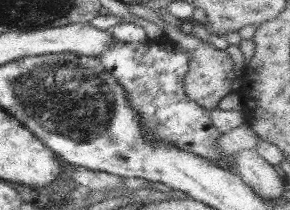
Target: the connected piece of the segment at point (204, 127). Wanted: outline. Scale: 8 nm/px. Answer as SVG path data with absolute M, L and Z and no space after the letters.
M166 36L144 43L121 42L115 38L113 41L99 58L104 69L116 78L137 110L146 137L194 152L213 164L229 167L232 156L224 156L216 144L221 134L213 126L210 109L193 102L184 90L184 78L189 68L188 54Z

